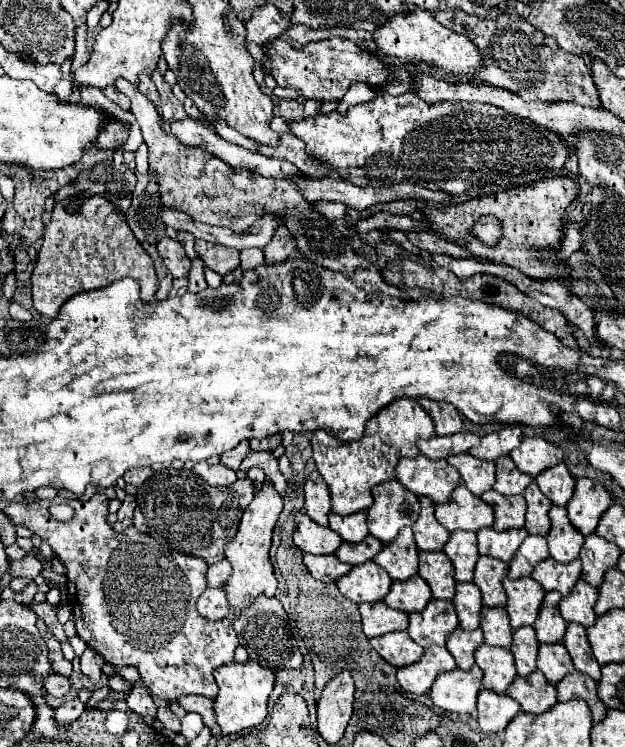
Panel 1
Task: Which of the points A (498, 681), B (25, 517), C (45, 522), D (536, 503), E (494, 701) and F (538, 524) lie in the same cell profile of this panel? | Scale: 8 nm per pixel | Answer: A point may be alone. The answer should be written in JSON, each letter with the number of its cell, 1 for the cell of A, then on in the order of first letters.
{"A":1,"B":2,"C":2,"D":3,"E":4,"F":3}

